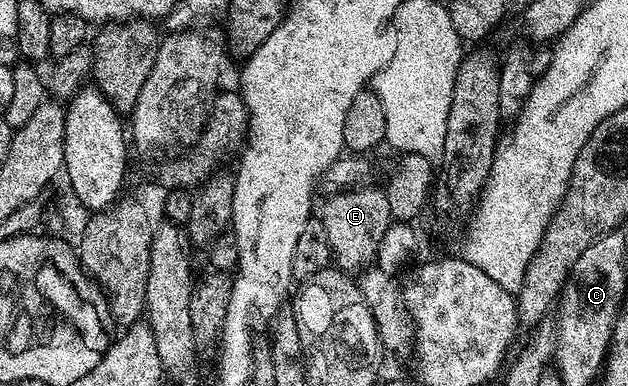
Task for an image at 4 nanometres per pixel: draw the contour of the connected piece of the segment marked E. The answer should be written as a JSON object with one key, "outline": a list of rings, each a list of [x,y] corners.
{"outline":[[[357,186],[328,196],[325,208],[319,211],[321,223],[327,229],[327,241],[331,241],[333,263],[346,273],[361,273],[376,260],[384,234],[394,222],[384,190],[371,186]]]}

